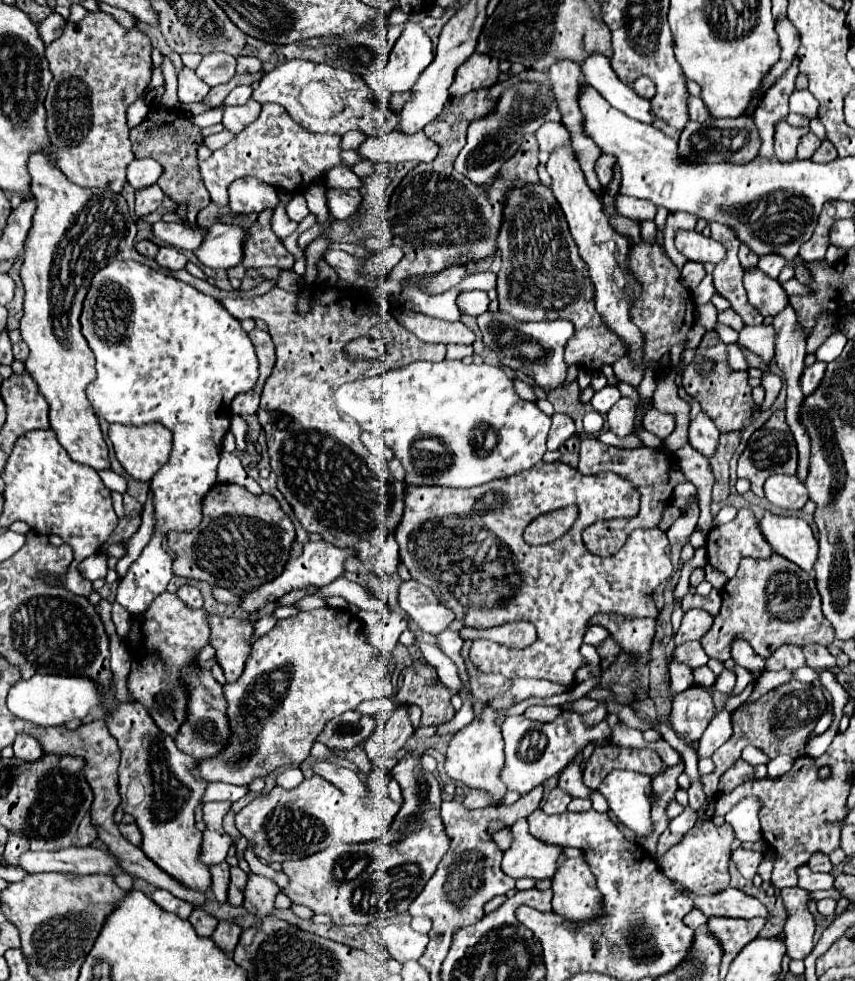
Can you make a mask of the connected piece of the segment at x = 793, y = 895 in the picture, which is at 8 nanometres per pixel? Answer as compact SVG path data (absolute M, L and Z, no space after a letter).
M782 888L780 896L788 910L786 932L786 954L796 960L804 960L812 948L814 936L814 918L808 912L808 892L802 888Z

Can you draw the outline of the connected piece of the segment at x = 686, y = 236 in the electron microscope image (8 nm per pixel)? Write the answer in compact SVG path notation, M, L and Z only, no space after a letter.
M682 230L676 234L676 248L682 256L686 256L692 262L712 262L718 264L726 258L726 248L716 242L714 238L708 238L704 234L698 234L694 230Z

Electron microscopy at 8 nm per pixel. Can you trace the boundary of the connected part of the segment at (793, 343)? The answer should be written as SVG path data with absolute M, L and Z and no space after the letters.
M790 306L786 310L782 310L782 314L778 314L778 318L774 318L772 322L774 326L774 334L776 334L776 364L778 368L784 372L784 378L786 378L786 384L788 384L788 400L786 400L786 420L788 420L788 426L794 434L794 440L796 440L796 446L798 446L798 452L800 452L800 460L798 460L798 478L804 482L806 476L808 476L808 464L810 464L810 436L806 432L806 428L802 426L800 422L800 408L806 400L802 388L800 388L800 376L804 372L804 356L806 356L806 336L802 334L802 330L798 330L798 322L796 322L796 314L794 310L790 310Z

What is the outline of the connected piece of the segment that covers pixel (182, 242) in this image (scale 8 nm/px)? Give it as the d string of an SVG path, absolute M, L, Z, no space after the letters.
M160 220L152 224L152 232L162 242L174 248L182 248L182 250L194 250L194 246L198 246L198 240L202 242L202 232L188 228L184 224L170 224L170 222Z

